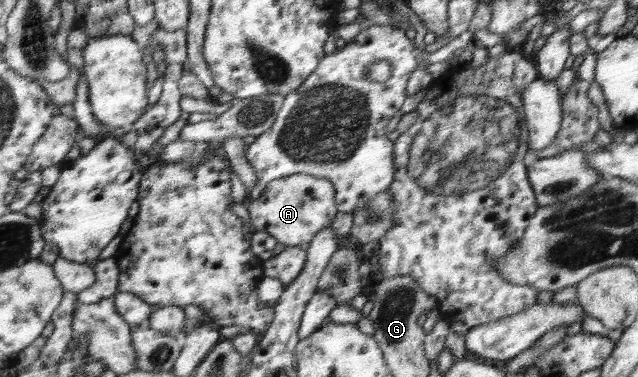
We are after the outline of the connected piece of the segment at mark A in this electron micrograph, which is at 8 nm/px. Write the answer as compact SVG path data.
M299 173L267 184L257 199L247 201L246 207L256 232L265 231L286 247L299 247L311 242L317 232L328 228L338 216L335 194L329 180Z

